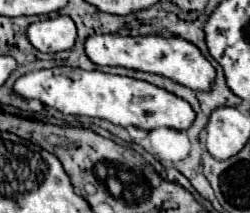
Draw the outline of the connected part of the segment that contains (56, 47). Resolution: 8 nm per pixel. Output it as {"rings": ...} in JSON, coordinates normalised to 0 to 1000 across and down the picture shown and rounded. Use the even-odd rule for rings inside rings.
{"rings":[[[220,75],[132,103],[108,131],[108,178],[156,244],[236,244],[276,235],[300,207],[308,150],[276,75]]]}

